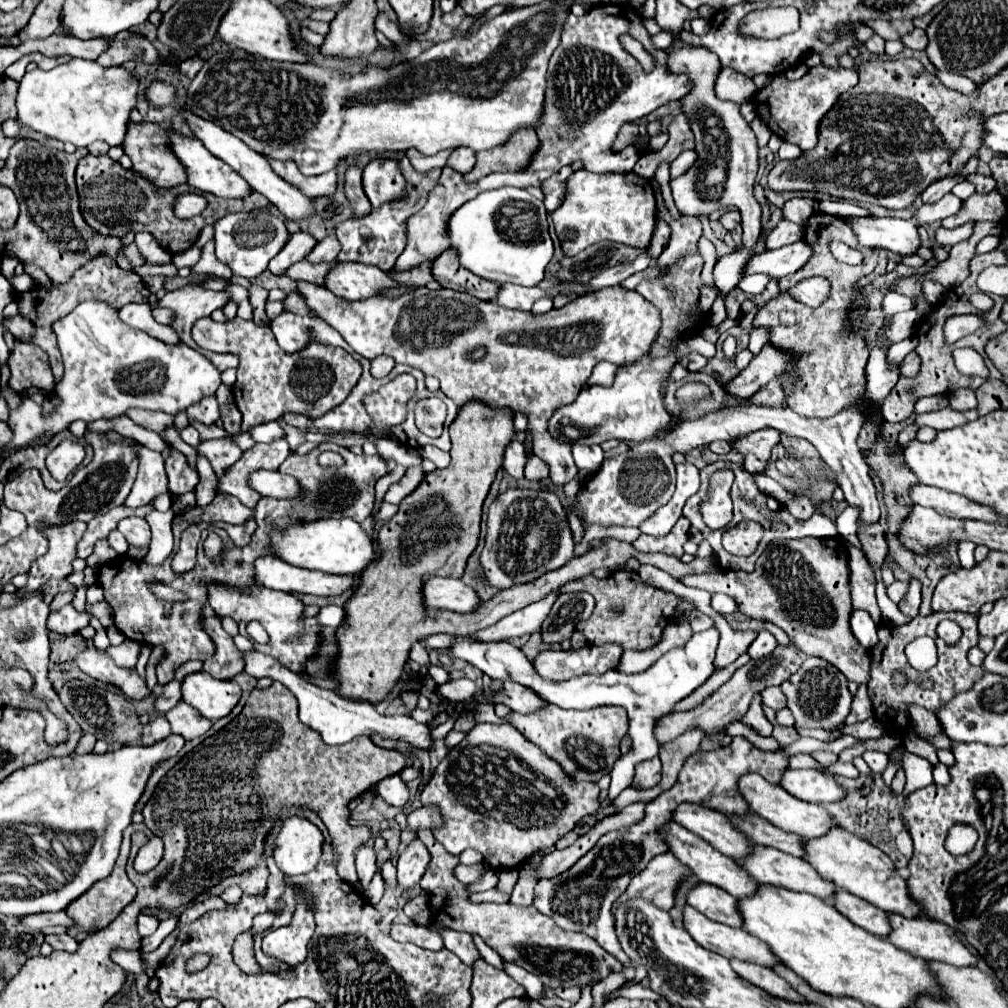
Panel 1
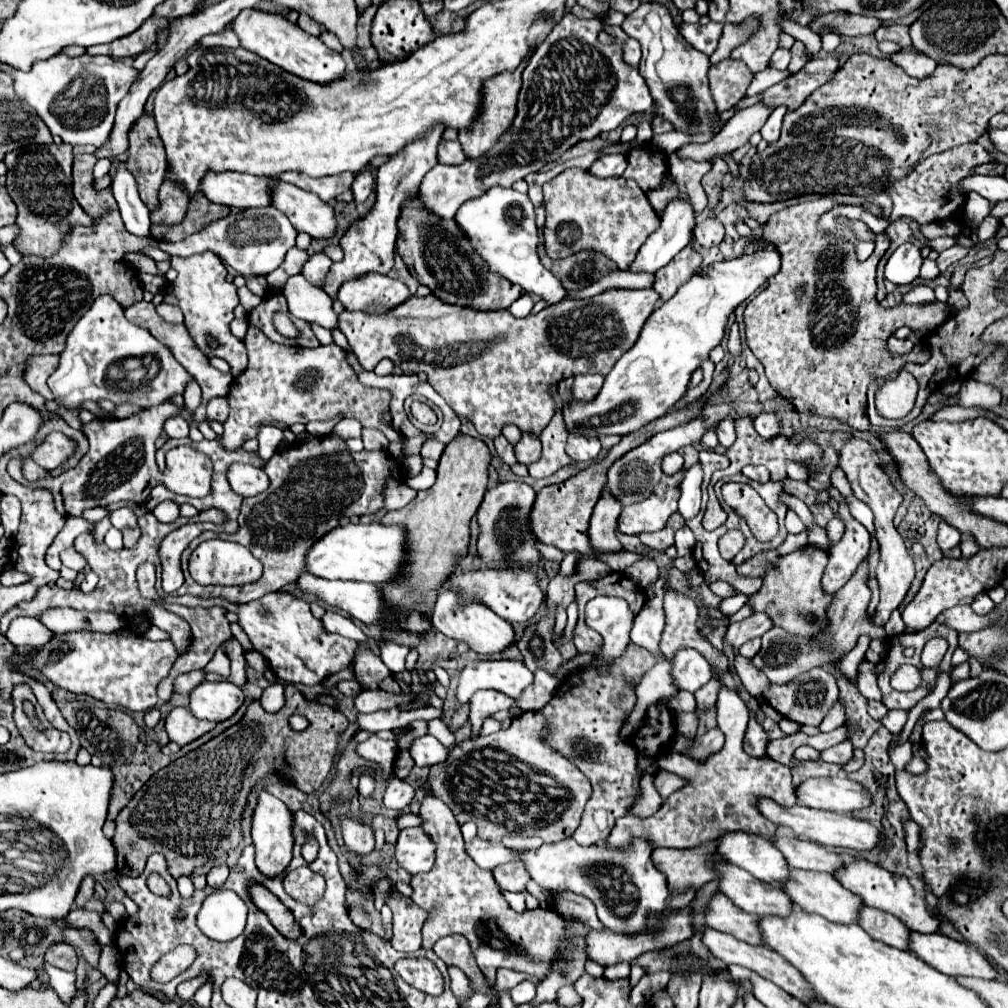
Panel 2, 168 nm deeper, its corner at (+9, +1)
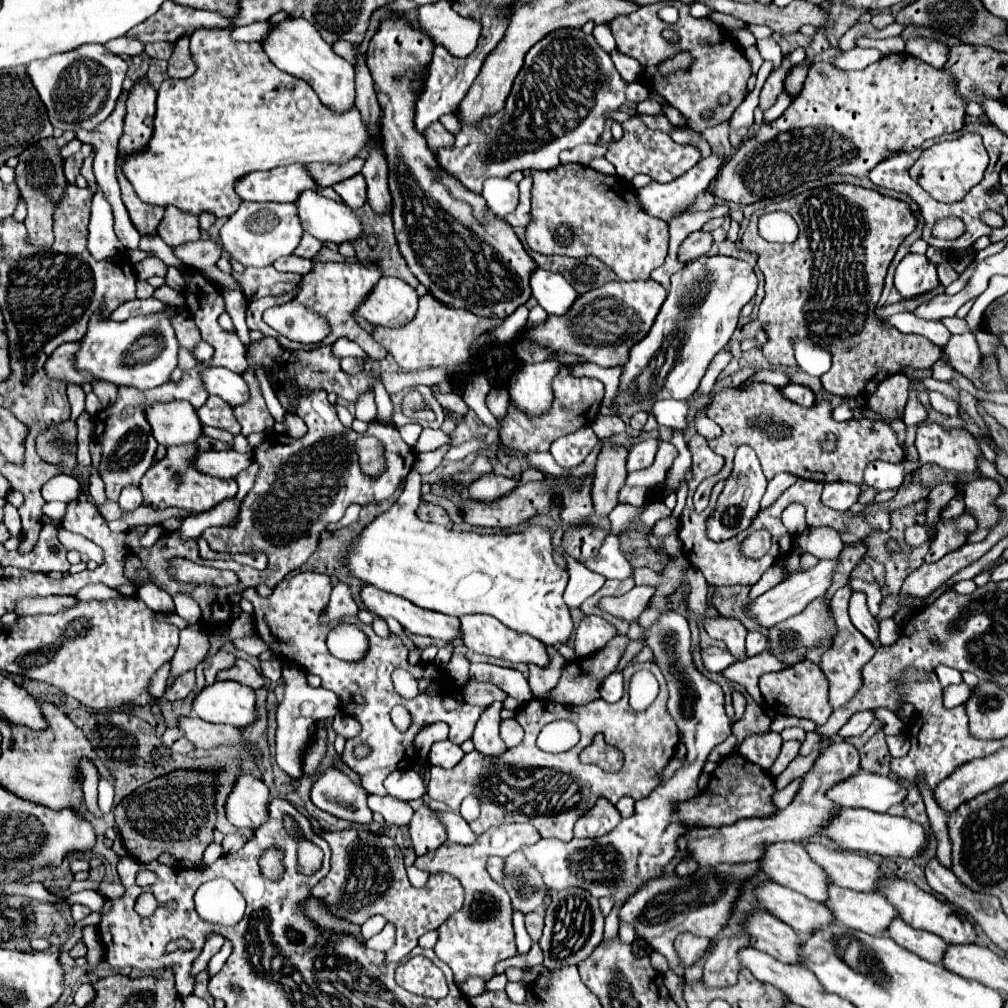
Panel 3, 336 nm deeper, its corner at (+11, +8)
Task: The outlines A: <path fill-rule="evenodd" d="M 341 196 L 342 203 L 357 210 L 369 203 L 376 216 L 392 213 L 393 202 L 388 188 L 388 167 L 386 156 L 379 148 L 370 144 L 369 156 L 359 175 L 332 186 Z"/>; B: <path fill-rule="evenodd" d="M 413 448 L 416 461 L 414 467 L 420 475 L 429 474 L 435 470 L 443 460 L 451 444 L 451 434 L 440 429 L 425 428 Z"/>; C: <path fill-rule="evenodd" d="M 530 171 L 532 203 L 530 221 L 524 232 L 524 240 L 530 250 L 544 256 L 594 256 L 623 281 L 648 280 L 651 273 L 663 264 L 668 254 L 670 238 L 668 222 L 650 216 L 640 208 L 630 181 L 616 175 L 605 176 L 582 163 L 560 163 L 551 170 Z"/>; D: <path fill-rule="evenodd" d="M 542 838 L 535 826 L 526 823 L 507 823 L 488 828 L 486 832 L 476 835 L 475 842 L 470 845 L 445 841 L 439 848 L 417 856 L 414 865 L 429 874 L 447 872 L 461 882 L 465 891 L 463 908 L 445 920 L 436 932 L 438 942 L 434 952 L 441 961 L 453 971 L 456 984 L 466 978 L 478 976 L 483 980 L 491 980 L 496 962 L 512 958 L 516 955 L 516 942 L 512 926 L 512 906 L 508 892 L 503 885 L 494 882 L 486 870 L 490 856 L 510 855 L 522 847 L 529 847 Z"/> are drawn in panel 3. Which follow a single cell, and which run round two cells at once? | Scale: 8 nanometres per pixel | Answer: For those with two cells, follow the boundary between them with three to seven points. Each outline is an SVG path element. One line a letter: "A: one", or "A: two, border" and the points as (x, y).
A: two, border (361, 173), (366, 185), (367, 202)
B: two, border (449, 445), (440, 445), (429, 451), (423, 451), (417, 456)
C: one
D: one

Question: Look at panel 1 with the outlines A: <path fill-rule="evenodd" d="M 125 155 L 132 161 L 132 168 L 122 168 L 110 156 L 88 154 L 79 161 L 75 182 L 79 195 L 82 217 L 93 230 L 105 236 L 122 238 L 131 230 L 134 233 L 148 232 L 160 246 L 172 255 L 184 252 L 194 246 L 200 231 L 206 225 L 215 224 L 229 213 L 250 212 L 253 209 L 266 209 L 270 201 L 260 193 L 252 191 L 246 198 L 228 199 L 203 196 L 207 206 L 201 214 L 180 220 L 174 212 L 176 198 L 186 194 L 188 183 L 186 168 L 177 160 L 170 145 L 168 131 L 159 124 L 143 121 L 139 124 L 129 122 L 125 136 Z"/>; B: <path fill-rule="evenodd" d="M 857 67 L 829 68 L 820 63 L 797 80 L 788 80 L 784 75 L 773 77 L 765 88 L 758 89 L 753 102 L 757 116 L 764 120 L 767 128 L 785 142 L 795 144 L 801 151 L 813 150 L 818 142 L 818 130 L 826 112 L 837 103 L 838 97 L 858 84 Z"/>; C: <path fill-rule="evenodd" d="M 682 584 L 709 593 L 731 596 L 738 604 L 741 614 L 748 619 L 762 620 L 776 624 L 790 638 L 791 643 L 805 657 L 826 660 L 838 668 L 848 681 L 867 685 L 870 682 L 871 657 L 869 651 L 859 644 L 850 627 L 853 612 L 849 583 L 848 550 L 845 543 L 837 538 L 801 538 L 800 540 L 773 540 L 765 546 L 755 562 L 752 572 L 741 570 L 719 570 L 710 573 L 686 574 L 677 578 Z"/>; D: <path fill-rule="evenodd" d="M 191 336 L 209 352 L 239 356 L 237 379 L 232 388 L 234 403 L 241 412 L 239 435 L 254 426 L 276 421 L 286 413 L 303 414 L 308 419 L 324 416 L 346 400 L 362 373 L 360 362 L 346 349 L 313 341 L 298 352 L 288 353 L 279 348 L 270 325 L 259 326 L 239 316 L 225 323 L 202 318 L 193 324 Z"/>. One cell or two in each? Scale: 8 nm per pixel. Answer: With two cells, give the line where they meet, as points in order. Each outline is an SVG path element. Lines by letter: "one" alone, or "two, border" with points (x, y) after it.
A: two, border (130, 169), (142, 175), (155, 187), (169, 190), (175, 185), (179, 186)
B: one
C: one
D: one

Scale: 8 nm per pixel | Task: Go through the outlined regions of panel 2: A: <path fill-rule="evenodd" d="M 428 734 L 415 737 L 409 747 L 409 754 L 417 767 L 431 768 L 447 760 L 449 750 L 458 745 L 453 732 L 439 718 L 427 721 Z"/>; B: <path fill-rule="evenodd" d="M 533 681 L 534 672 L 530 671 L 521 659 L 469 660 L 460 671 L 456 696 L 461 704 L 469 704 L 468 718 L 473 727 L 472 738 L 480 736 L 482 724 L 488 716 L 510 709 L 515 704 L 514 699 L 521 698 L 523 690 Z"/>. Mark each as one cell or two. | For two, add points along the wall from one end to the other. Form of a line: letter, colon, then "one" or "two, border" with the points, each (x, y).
A: two, border (428, 734), (432, 734), (444, 746), (450, 749)
B: two, border (513, 699), (499, 690), (481, 688), (468, 699), (468, 703)

